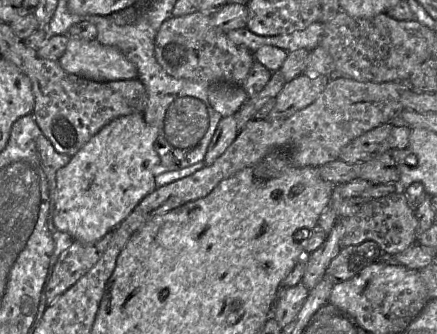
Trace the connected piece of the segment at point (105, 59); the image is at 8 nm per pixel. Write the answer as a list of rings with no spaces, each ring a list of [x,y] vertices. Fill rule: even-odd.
[[[69,37],[67,48],[58,60],[68,73],[95,82],[136,79],[138,71],[116,47]]]

